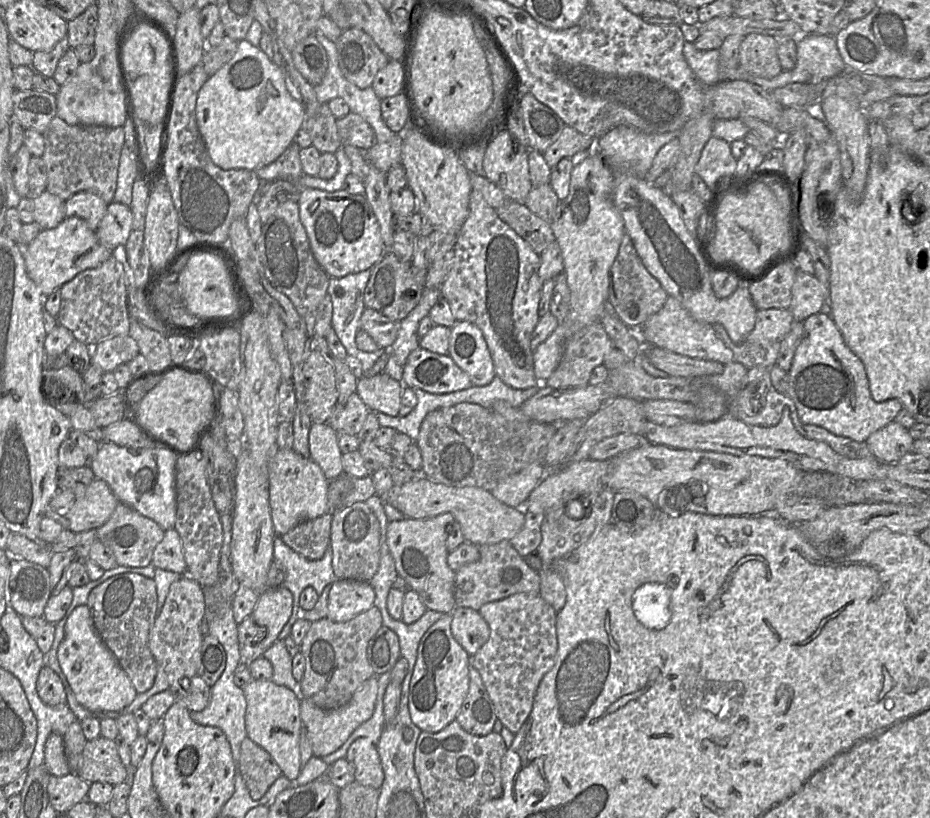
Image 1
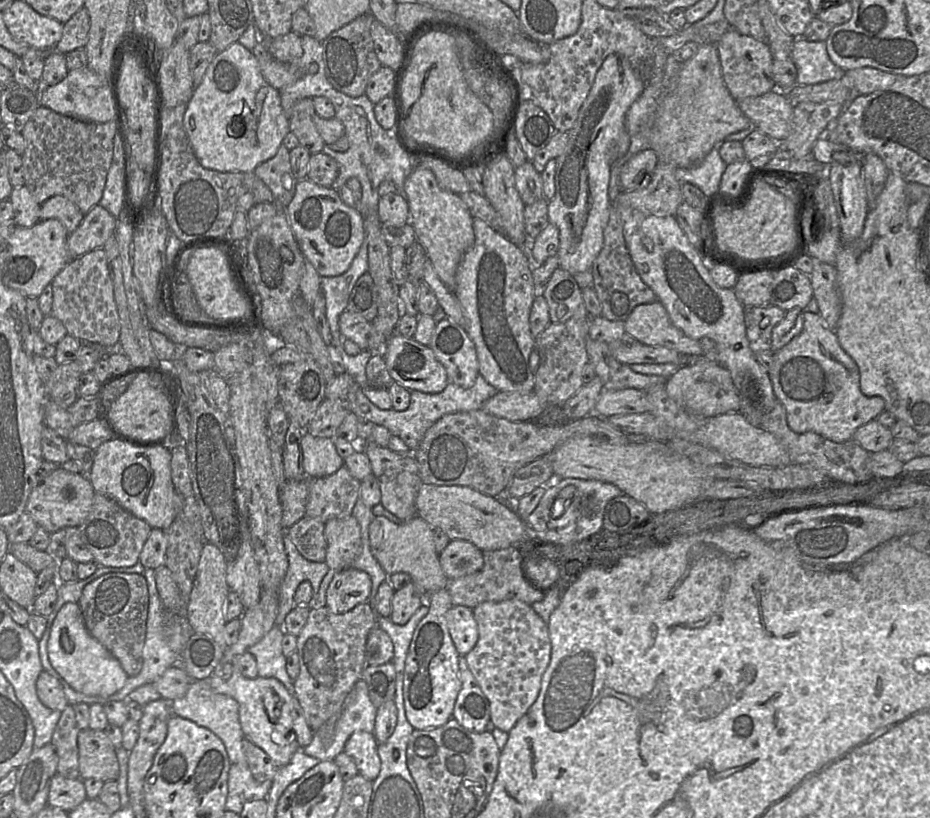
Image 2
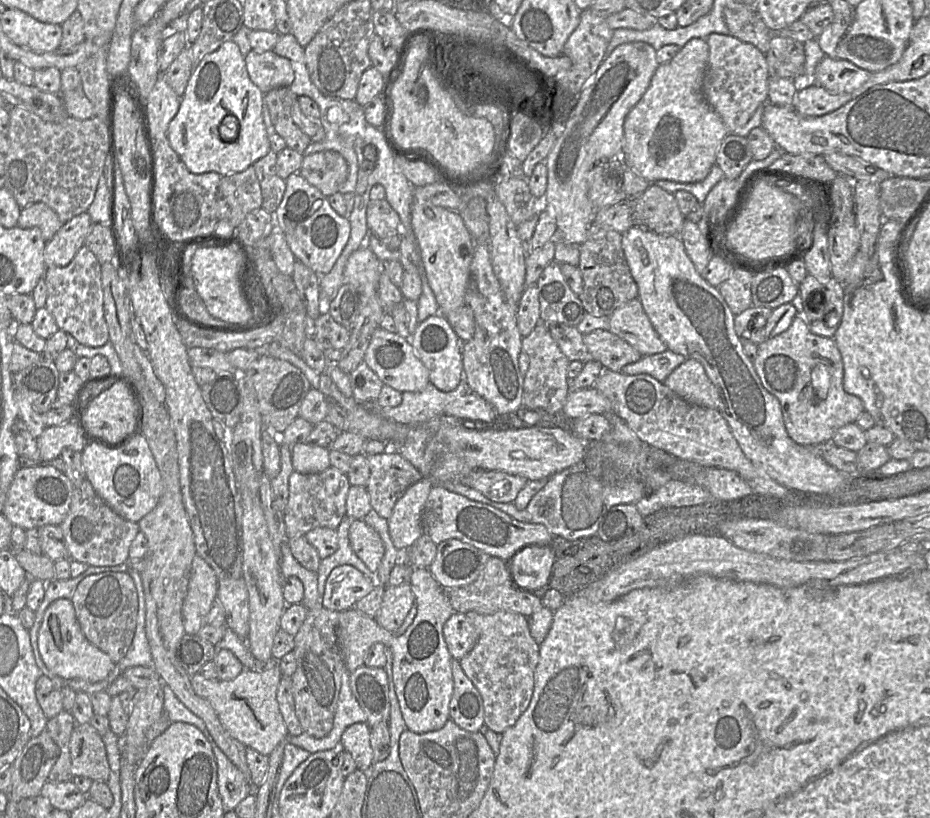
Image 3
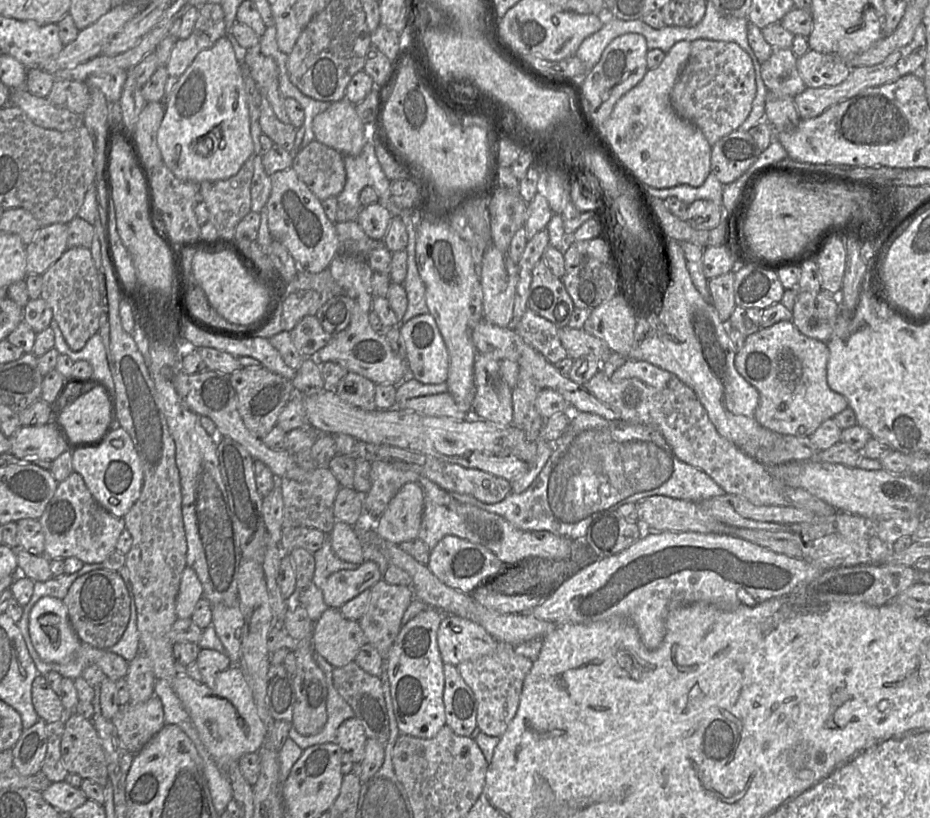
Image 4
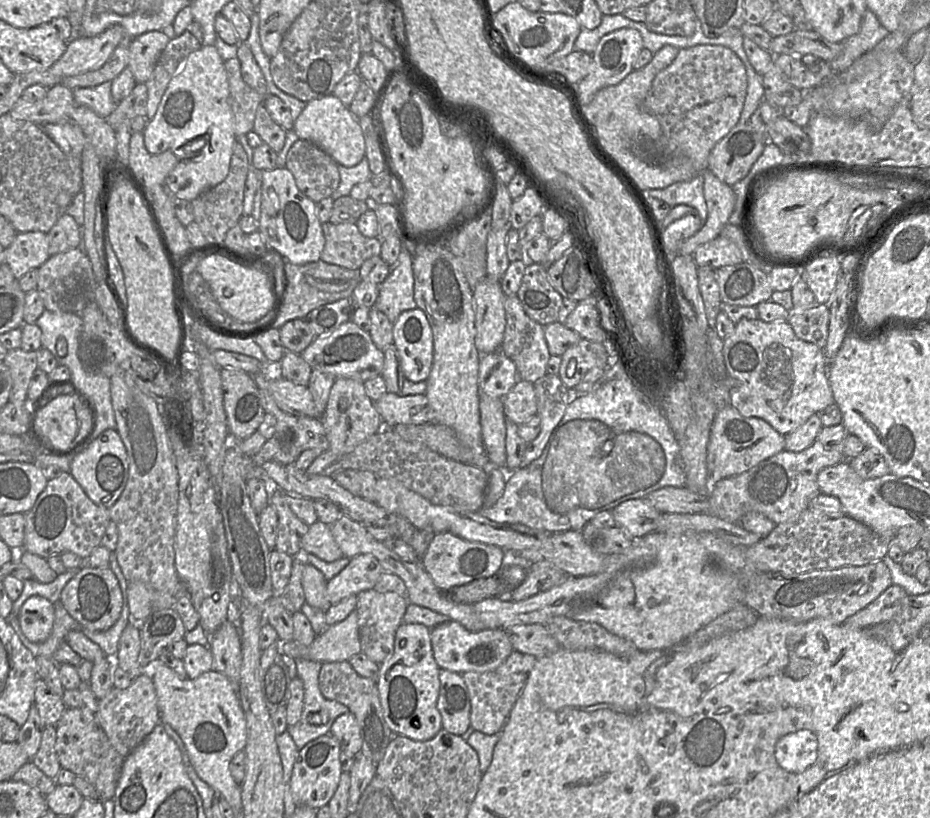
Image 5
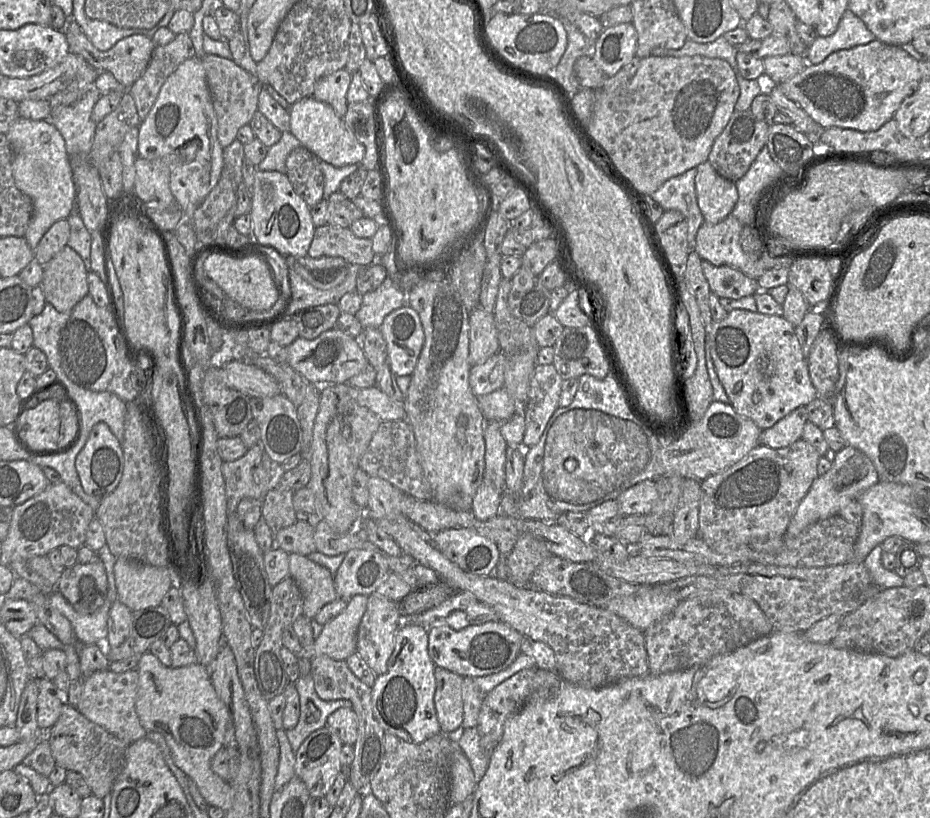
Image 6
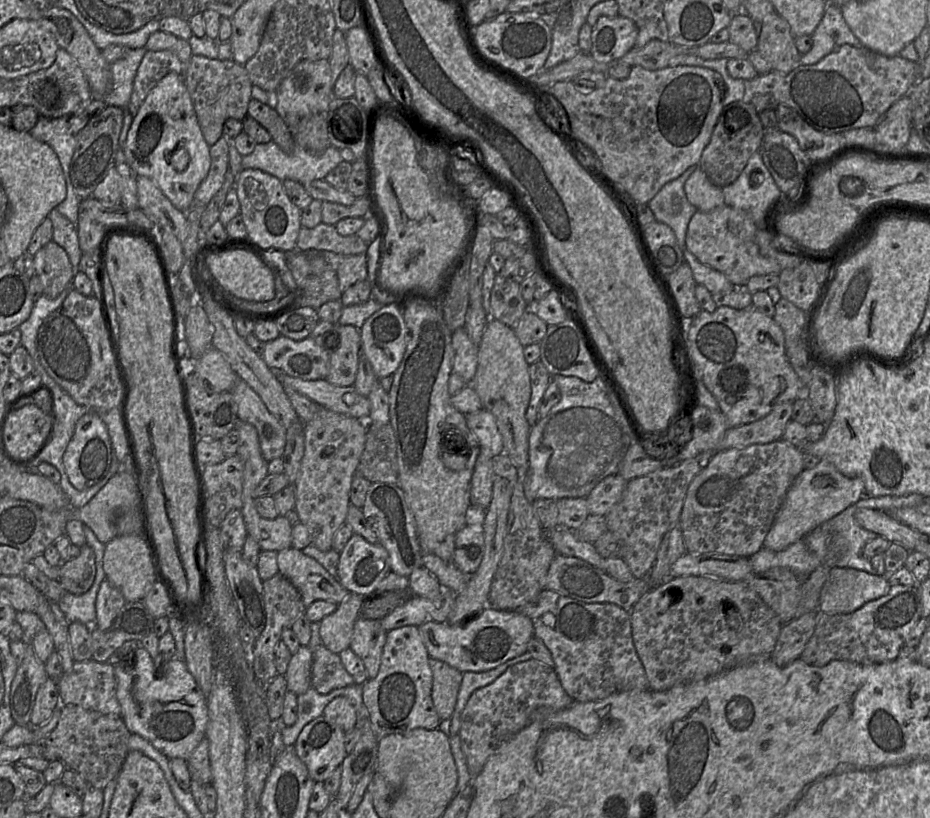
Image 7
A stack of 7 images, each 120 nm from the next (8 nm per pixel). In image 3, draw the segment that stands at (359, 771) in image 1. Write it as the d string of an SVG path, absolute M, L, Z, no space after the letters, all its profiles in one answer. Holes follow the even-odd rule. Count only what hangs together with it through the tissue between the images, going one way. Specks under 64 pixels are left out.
M355 723L345 729L340 742L340 749L349 752L357 769L364 772L368 772L374 764L370 729L366 723Z

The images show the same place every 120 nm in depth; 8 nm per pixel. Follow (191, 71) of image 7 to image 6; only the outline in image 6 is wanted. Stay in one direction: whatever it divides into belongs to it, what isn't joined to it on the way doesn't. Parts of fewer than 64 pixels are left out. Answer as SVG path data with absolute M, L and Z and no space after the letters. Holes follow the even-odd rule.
M205 54L201 57L213 108L217 118L217 137L223 148L229 146L237 136L238 130L249 125L254 113L258 111L258 96L263 88L256 75L252 75L233 59Z

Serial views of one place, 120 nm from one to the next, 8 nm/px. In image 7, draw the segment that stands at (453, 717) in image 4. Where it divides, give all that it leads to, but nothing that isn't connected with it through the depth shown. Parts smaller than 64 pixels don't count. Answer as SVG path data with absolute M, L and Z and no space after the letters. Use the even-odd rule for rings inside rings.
M429 657L428 662L433 677L431 697L435 710L441 720L450 720L463 674L443 661Z

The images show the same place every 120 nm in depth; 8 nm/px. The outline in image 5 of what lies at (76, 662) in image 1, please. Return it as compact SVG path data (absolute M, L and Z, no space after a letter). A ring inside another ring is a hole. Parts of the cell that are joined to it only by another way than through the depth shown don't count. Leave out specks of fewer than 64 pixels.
M41 596L30 597L19 611L20 628L34 643L42 643L49 637L54 619L53 603Z

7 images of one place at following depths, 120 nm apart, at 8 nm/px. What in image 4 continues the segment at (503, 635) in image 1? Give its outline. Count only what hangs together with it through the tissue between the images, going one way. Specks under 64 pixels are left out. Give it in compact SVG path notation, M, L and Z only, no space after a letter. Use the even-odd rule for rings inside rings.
M498 641L493 653L456 666L476 697L477 726L482 732L501 737L506 731L517 712L523 682L532 665L532 660L515 652L514 645Z

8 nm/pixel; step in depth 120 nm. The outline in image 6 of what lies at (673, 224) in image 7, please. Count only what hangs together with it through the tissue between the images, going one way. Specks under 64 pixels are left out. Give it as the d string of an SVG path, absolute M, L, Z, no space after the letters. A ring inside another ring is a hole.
M697 167L691 168L668 179L651 194L652 198L665 211L677 210L685 217L688 225L687 240L690 250L694 250L697 232L704 223L695 190L696 174Z

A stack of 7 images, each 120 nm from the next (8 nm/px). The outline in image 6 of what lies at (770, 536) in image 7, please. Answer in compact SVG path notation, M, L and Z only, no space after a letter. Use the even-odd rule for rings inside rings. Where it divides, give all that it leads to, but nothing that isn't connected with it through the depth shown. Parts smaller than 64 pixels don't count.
M844 447L835 453L831 468L812 483L789 522L784 536L795 537L815 522L838 515L841 507L857 500L864 491L878 482L879 476L871 460L854 447Z

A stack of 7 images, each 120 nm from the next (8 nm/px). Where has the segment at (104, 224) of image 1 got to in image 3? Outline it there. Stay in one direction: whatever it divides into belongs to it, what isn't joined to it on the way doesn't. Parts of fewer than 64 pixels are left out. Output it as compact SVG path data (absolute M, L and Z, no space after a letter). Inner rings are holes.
M87 212L65 222L58 232L46 242L44 261L46 267L68 265L81 247L90 232L93 222Z

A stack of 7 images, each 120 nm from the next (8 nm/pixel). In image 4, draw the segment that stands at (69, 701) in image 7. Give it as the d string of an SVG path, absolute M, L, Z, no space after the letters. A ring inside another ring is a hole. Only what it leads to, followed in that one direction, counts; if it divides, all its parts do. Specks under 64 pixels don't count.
M154 694L144 702L121 705L111 722L121 744L136 754L165 725L162 702Z

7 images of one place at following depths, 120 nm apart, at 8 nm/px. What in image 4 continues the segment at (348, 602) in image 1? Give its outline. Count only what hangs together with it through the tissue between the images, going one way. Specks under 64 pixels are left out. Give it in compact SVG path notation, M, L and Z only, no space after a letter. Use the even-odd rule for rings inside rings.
M364 560L354 570L345 569L334 572L320 589L326 605L329 608L339 609L381 579L378 565L371 560Z

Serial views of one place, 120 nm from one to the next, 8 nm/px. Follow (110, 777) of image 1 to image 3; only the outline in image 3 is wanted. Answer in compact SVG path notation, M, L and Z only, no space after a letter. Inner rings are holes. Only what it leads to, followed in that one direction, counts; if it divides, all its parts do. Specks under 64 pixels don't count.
M76 723L70 738L71 772L107 782L110 765L102 736L90 723Z

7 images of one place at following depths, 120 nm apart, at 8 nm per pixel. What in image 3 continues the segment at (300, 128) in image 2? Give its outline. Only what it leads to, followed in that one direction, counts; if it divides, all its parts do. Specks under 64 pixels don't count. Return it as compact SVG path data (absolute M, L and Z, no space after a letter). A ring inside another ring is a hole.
M280 87L264 93L264 121L267 128L273 128L285 140L288 148L302 154L312 139L292 120L291 108L297 100L298 96L289 87Z

